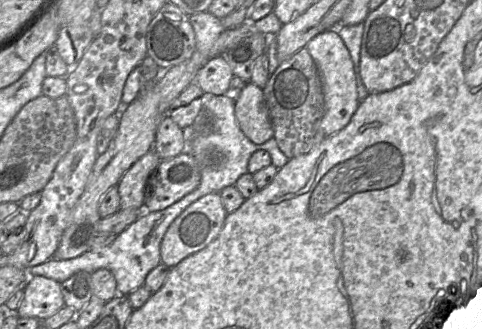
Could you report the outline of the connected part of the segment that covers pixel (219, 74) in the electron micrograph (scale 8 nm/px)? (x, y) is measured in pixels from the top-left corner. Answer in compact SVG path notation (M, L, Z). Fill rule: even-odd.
M216 56L199 69L195 83L204 93L225 95L230 93L230 82L233 76L231 67L225 58Z

